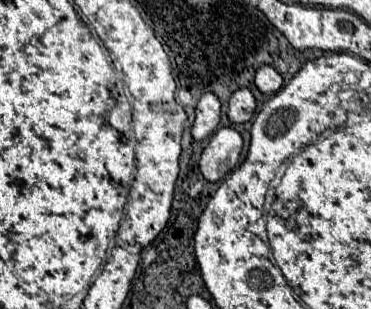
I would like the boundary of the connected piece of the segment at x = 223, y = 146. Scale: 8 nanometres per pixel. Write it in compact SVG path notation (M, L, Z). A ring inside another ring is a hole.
M218 128L200 156L200 172L208 182L224 178L240 162L244 140L236 128Z

